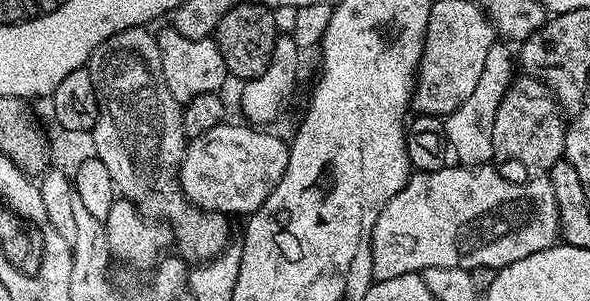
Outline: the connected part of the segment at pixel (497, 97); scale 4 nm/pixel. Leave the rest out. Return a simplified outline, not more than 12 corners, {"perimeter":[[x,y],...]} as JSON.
{"perimeter":[[498,41],[474,93],[444,119],[453,156],[493,162],[494,113],[514,78],[514,51]]}

